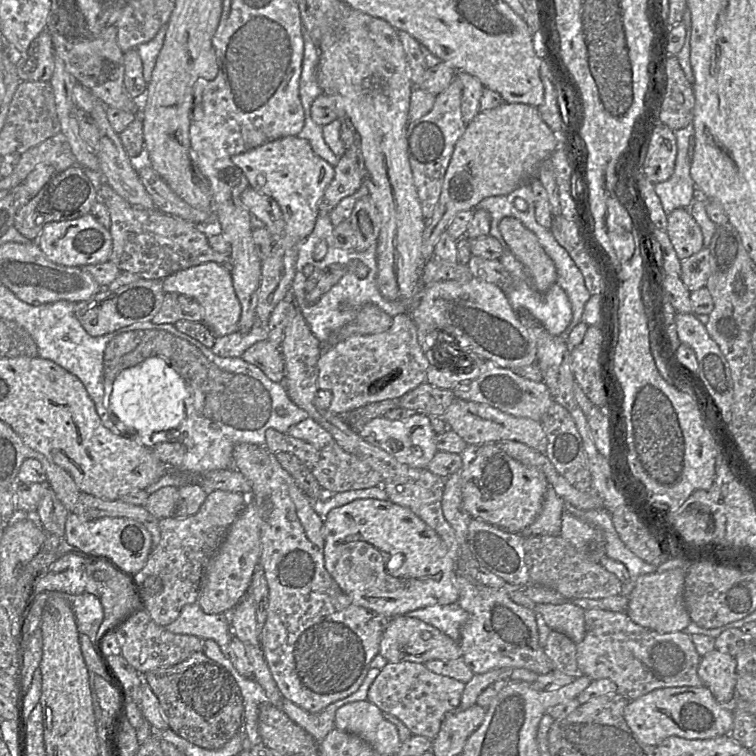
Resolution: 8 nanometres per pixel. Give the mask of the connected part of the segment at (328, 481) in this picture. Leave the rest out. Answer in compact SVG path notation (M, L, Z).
M335 441L320 450L319 460L311 468L322 490L332 493L344 492L352 489L364 489L379 485L381 476L367 463L355 455L346 452Z

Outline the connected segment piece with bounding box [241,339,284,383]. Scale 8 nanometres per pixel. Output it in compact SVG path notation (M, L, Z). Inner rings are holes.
M269 339L259 341L249 347L241 358L261 369L271 381L282 382L284 365L278 344Z

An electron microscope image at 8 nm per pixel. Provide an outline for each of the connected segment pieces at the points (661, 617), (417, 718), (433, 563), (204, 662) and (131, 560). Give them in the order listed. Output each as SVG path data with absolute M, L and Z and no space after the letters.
M675 568L663 573L639 576L628 599L626 614L636 624L658 633L684 631L692 623L683 600L688 568Z
M412 662L388 663L380 670L369 687L367 701L375 704L383 713L389 713L398 718L410 730L412 735L423 736L432 740L437 736L446 714L455 710L459 705L464 688L465 683L433 673L425 667L425 664Z
M357 499L343 506L332 509L323 518L322 534L324 538L324 565L327 572L338 584L340 589L358 606L366 608L372 612L383 615L387 618L405 616L408 612L434 606L449 605L457 603L459 590L456 587L456 555L452 553L446 543L441 539L435 530L429 527L421 518L414 514L410 509L397 505L390 500L378 499Z
M203 652L194 653L177 665L158 668L141 675L158 698L169 729L204 749L217 750L243 731L244 700L239 686L247 696L259 700L267 699L265 690L254 679L241 676L232 663L231 668L226 668L223 664L208 658Z
M69 514L64 527L64 541L86 556L105 558L126 575L135 575L146 564L147 559L159 543L157 521L136 521L120 517L85 519Z

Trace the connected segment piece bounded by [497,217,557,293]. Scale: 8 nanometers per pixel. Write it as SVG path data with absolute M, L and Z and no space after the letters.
M505 217L497 224L497 230L502 236L504 243L501 243L504 250L510 250L513 256L527 270L532 286L540 293L546 292L556 283L556 269L551 258L540 246L536 235L527 229L519 220L512 217Z

